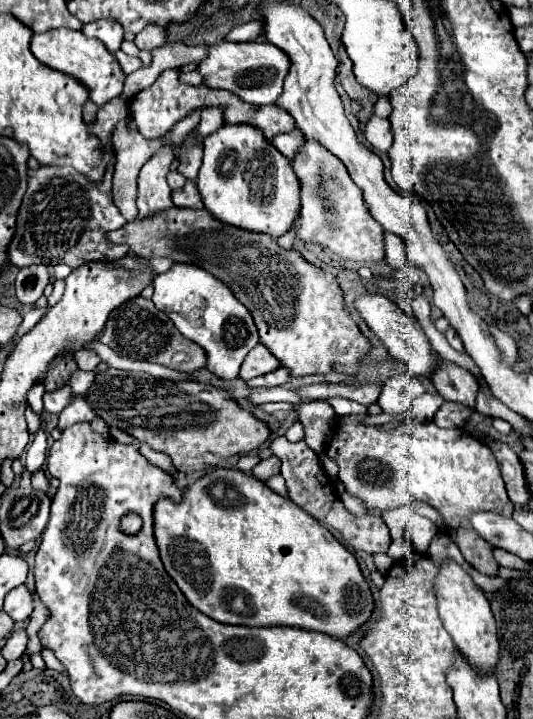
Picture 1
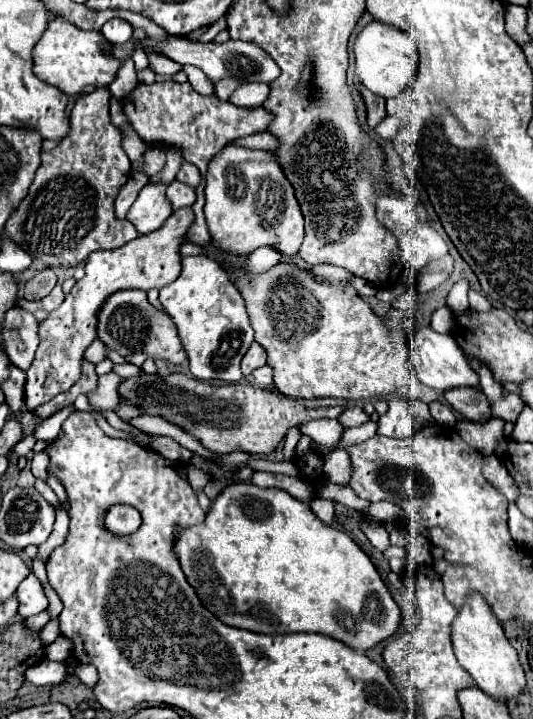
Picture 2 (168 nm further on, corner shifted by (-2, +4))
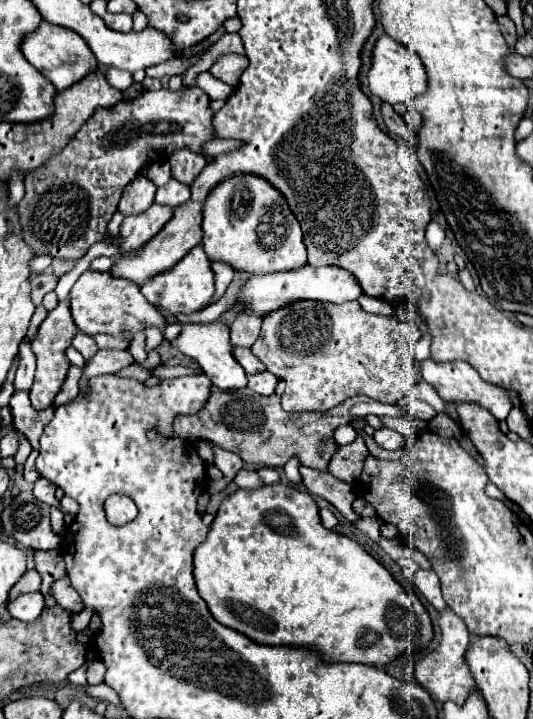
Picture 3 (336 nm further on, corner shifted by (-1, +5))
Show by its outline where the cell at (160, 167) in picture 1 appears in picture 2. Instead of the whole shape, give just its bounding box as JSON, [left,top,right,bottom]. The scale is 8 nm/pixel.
[127,183,173,233]

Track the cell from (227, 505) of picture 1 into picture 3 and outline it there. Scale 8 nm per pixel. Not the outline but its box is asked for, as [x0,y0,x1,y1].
[194,484,434,668]

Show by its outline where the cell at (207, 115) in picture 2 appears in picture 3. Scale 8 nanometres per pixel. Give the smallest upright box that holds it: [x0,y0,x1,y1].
[18,88,214,260]

